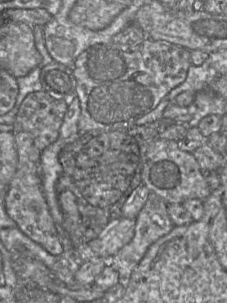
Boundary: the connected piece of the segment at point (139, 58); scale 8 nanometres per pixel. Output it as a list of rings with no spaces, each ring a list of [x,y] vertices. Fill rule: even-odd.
[[[148,38],[133,45],[110,42],[88,48],[79,55],[73,70],[76,96],[81,106],[78,134],[107,132],[134,126],[139,118],[154,110],[172,89],[184,82],[191,65],[190,50],[166,41]]]

